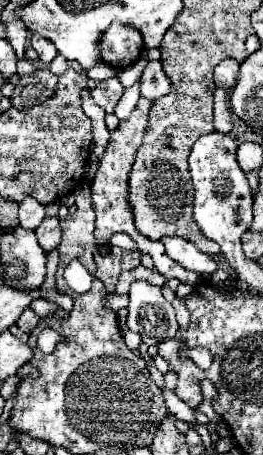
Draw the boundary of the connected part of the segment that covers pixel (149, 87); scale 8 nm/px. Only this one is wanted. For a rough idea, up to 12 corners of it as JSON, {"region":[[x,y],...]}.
{"region":[[148,62],[140,96],[158,100],[170,92],[160,62]]}

